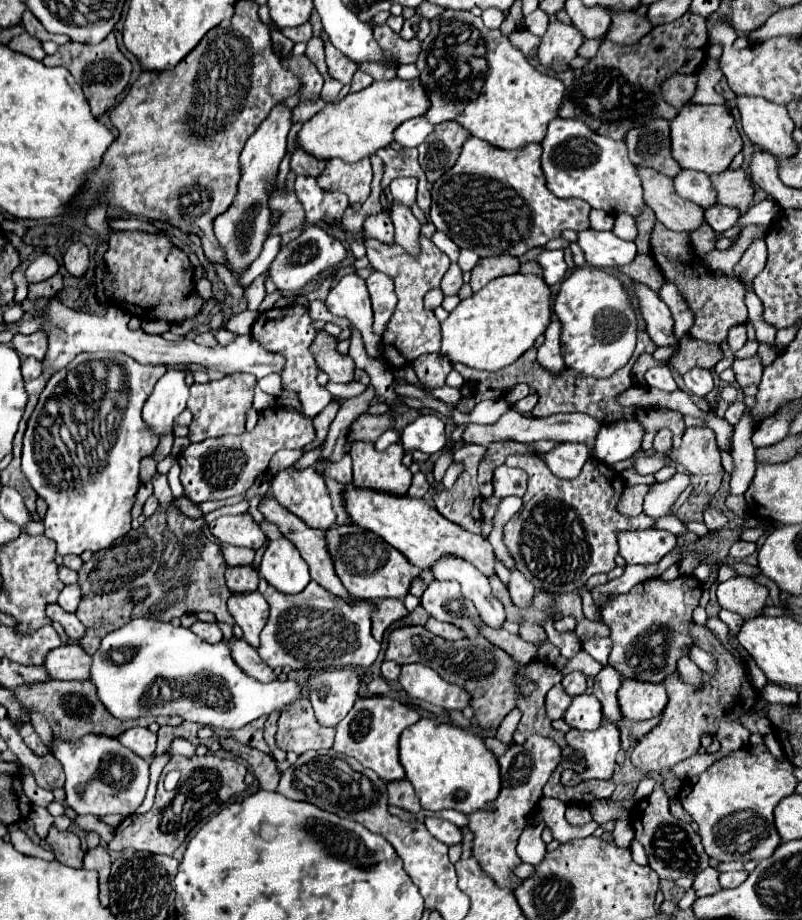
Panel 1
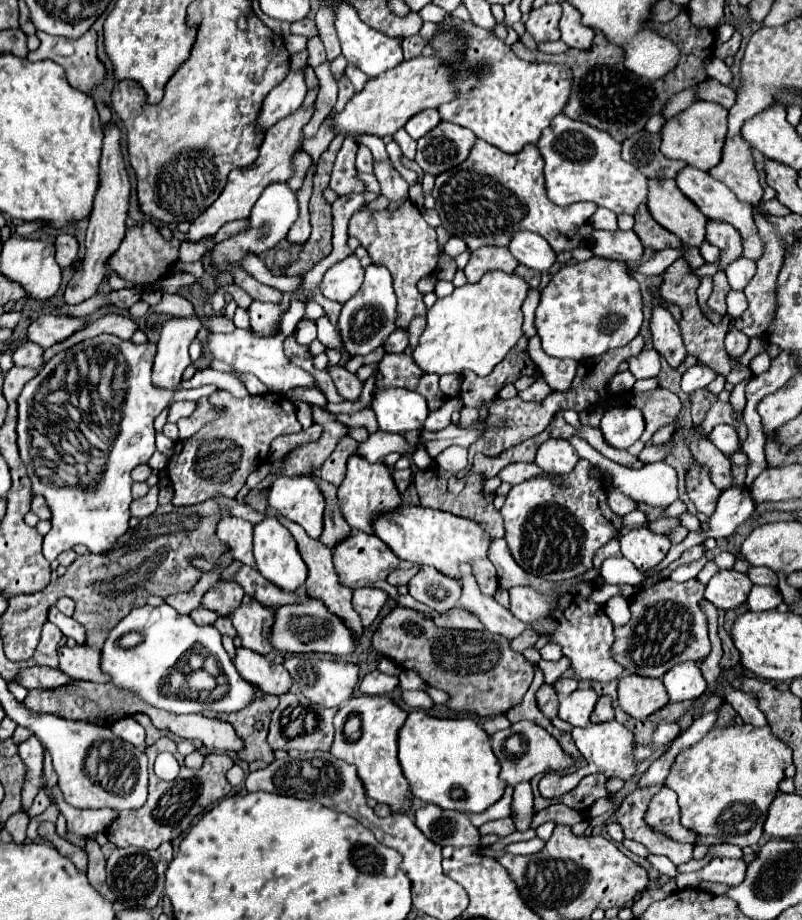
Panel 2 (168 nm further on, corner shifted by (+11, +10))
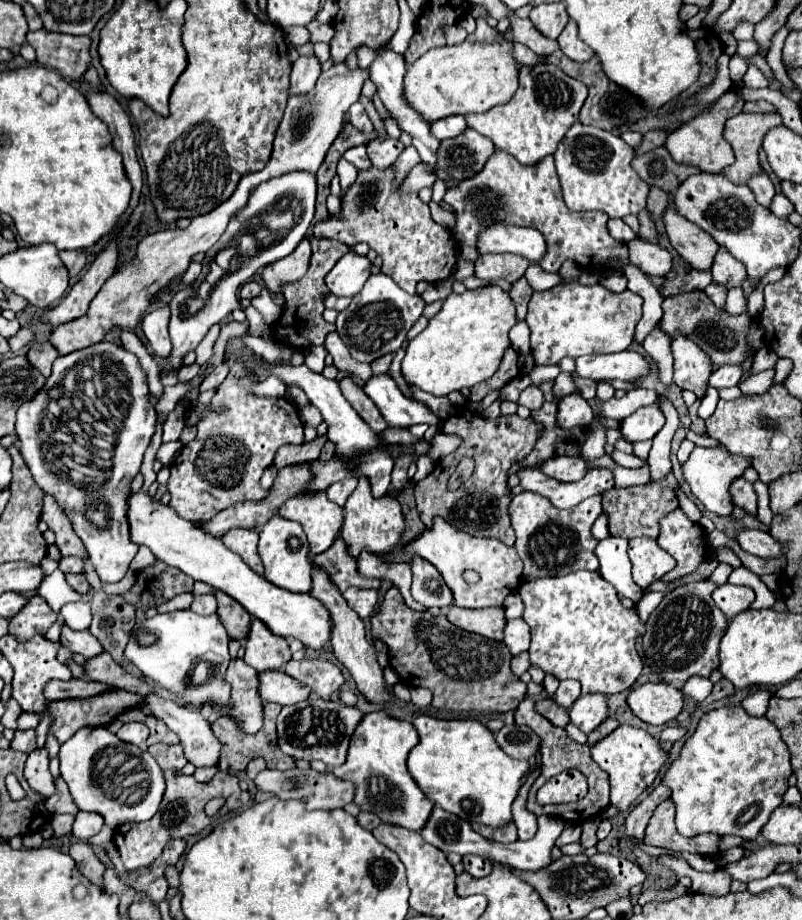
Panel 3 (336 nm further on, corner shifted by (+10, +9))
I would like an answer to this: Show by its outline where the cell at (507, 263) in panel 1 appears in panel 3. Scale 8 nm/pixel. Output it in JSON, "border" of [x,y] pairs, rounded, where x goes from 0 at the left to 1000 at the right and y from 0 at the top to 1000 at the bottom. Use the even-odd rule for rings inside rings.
{"border":[[[602,277],[592,286],[592,299],[597,303],[630,303],[635,308],[642,308],[655,299],[660,290],[660,284],[650,277]]]}

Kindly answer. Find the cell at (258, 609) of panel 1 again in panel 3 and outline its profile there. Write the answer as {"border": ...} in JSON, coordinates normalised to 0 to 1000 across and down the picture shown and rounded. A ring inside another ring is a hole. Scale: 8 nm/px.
{"border":[[[315,673],[313,686],[305,695],[305,721],[320,729],[348,729],[363,718],[363,705],[353,692],[338,690],[333,682]]]}

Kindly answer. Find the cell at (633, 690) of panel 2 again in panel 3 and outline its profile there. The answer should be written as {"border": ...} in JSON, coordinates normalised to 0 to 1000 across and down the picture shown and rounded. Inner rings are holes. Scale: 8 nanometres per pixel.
{"border":[[[804,742],[784,753],[787,773],[809,788],[829,788],[852,771],[852,753],[834,742]]]}

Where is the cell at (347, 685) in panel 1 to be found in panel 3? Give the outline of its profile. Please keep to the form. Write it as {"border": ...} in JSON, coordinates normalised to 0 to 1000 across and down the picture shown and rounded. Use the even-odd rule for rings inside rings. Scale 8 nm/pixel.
{"border":[[[375,716],[360,718],[353,729],[388,747],[388,751],[403,760],[413,760],[423,753],[425,745],[430,742],[425,727],[410,718],[400,716]]]}

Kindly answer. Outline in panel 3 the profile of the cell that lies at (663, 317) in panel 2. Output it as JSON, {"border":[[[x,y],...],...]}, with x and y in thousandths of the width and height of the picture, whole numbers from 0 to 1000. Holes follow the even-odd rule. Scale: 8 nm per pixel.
{"border":[[[844,364],[837,373],[842,388],[842,416],[849,423],[859,423],[869,434],[879,432],[884,421],[884,408],[889,405],[889,395],[879,382],[874,382],[864,371]]]}

